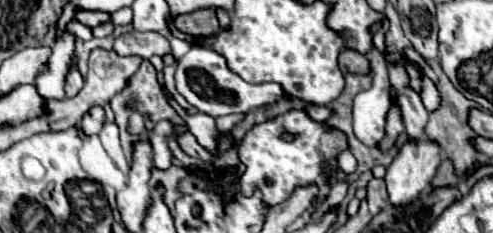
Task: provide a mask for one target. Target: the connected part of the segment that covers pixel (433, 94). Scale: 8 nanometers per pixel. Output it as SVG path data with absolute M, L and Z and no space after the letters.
M428 76L422 78L422 102L424 102L428 112L436 112L440 108L440 104L442 104L442 100L438 96L438 88Z

